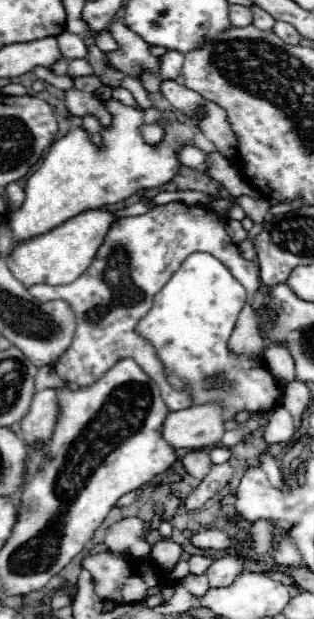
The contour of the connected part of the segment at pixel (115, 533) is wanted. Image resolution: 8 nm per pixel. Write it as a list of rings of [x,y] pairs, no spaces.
[[[122,519],[114,527],[110,527],[104,545],[114,553],[130,549],[132,557],[136,557],[138,561],[148,561],[150,559],[150,545],[146,543],[144,537],[140,537],[140,533],[146,527],[148,525],[140,519]]]

